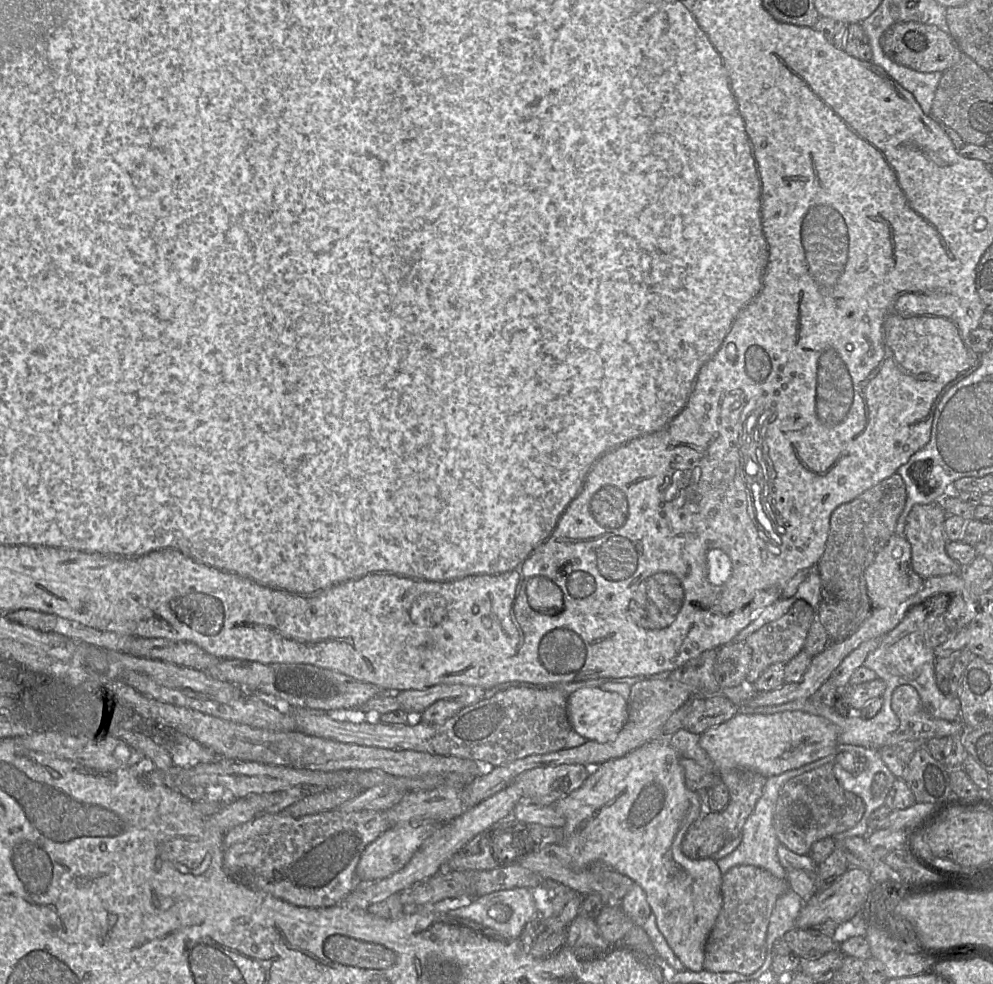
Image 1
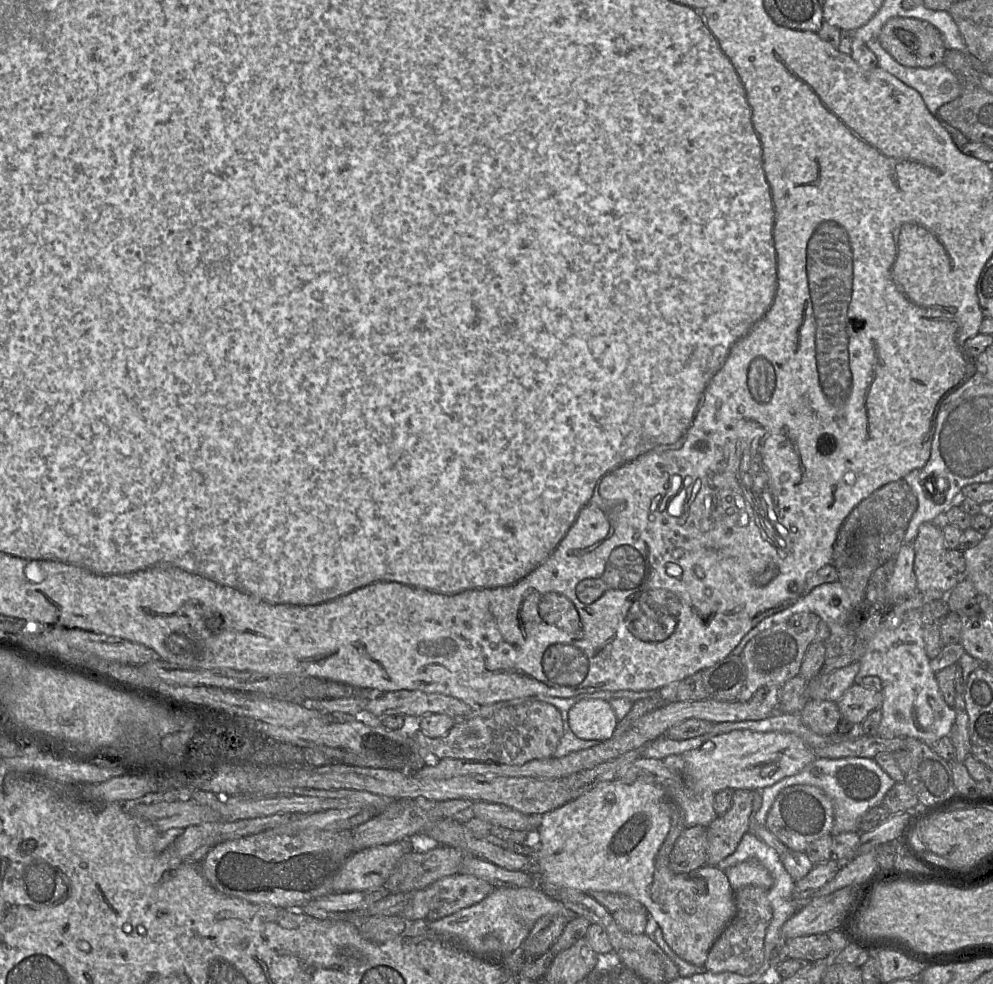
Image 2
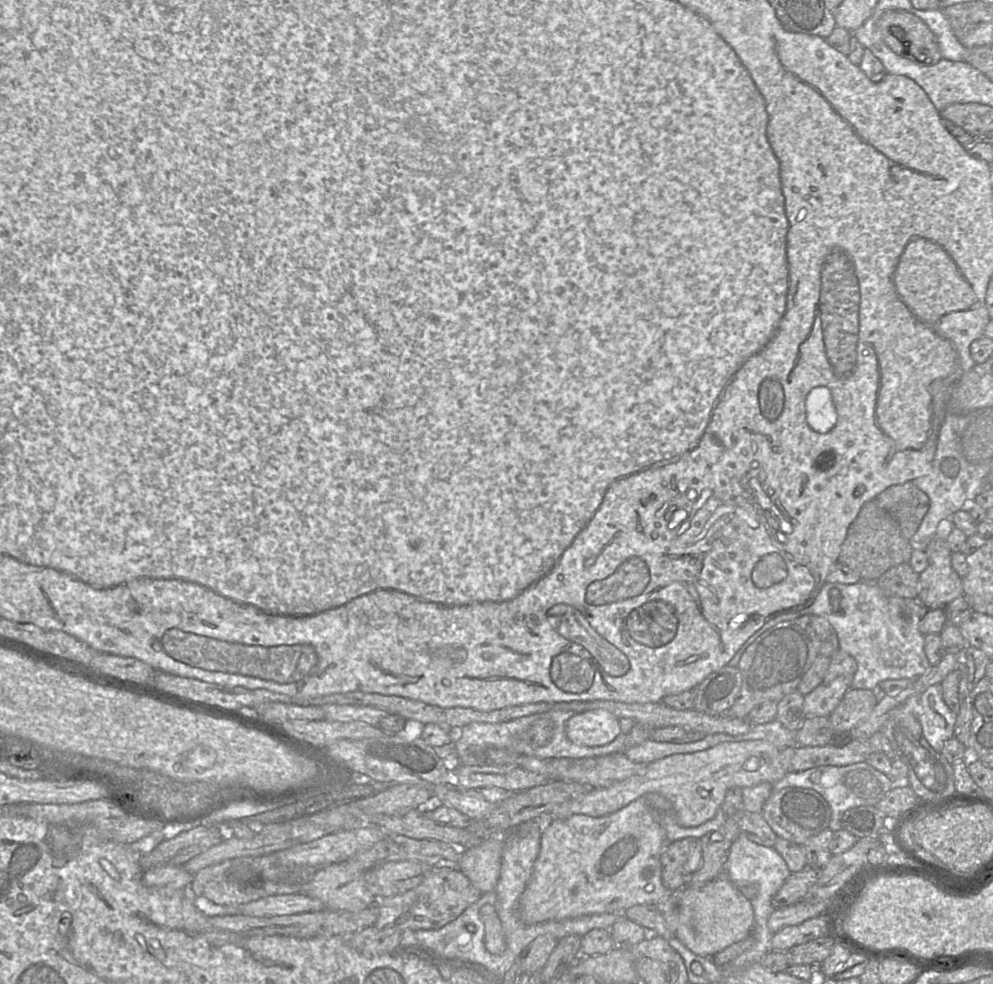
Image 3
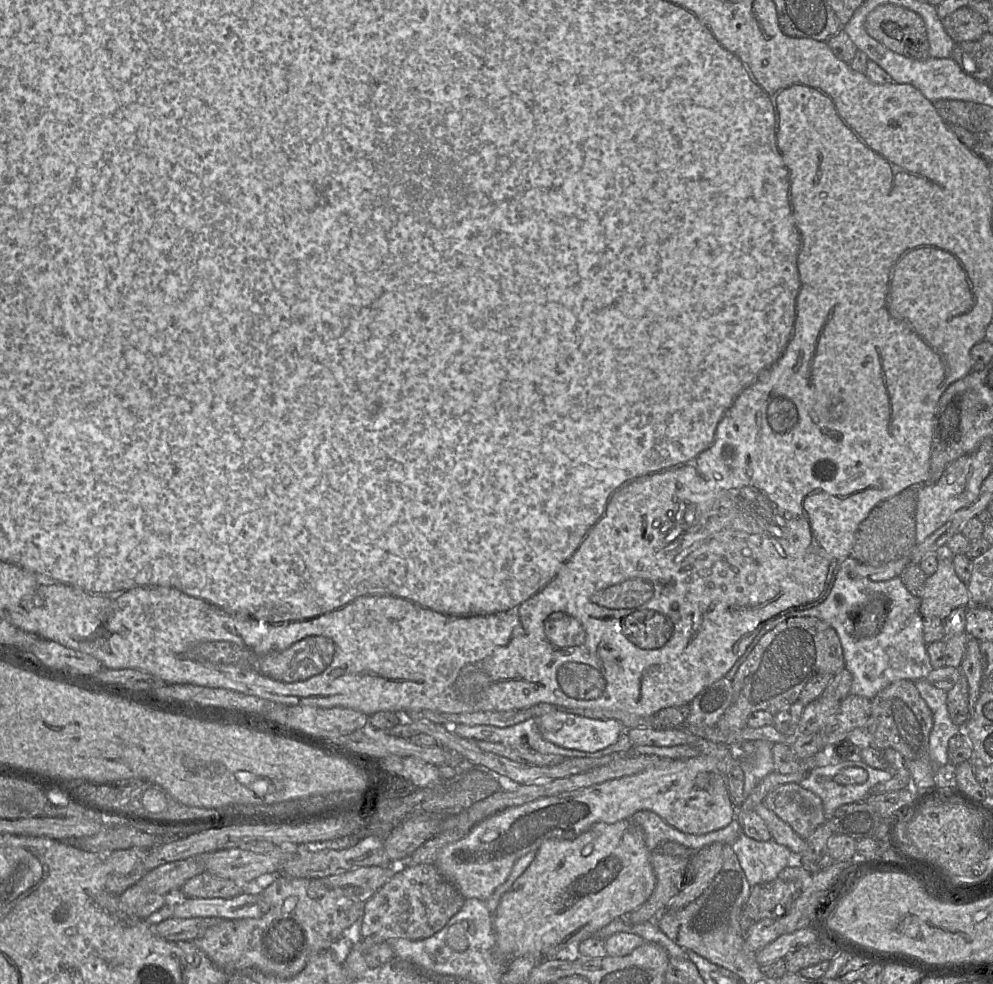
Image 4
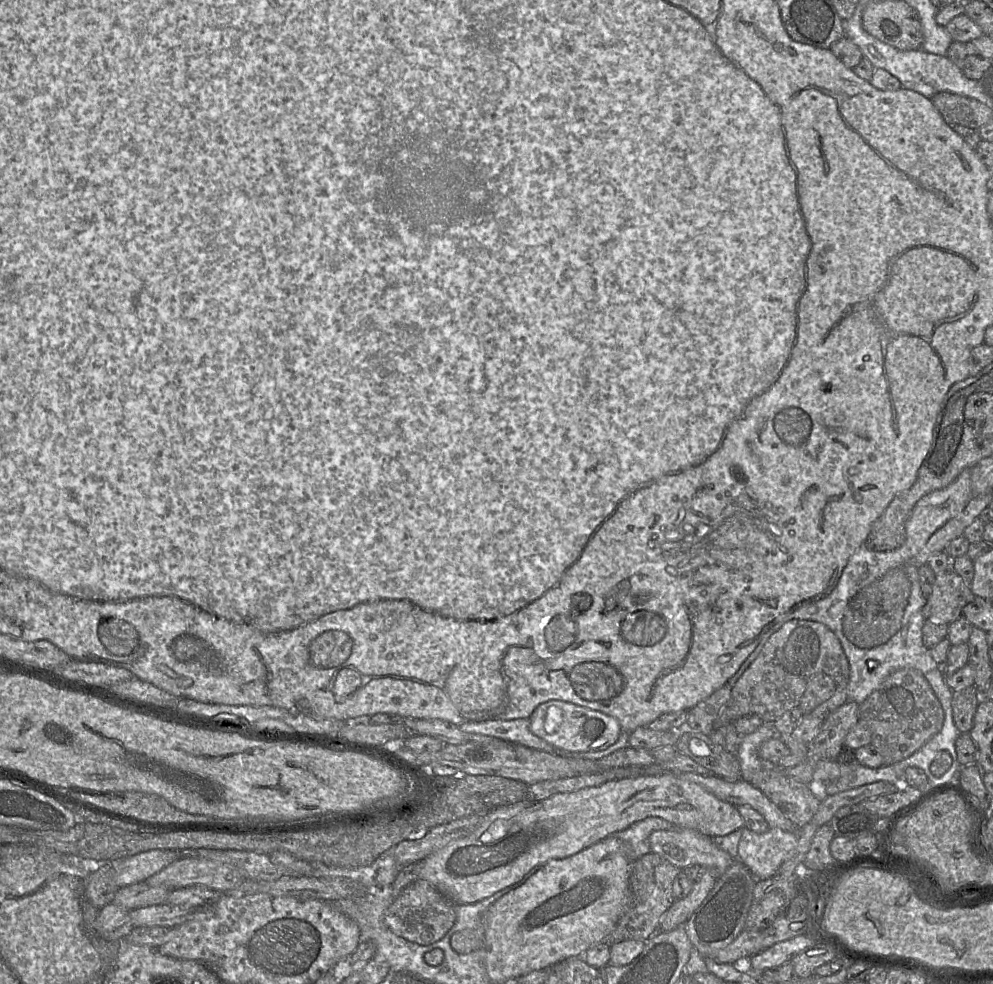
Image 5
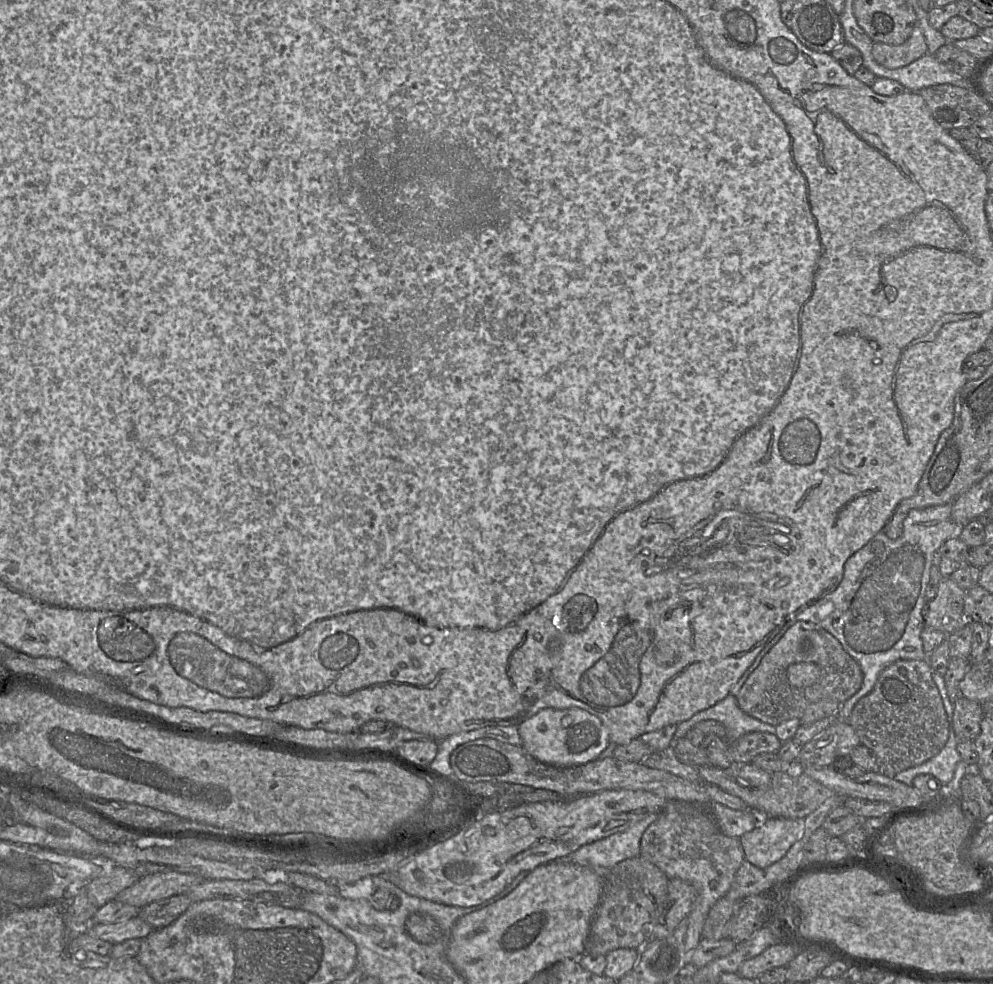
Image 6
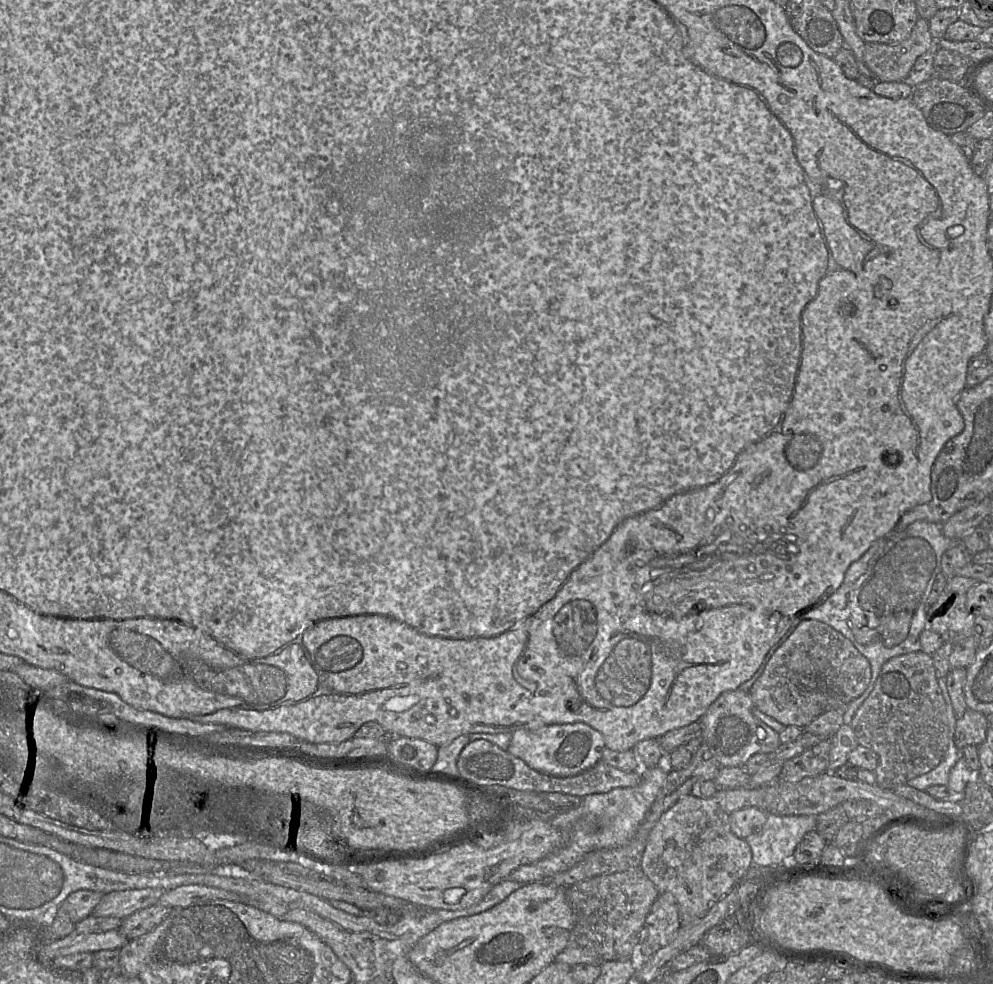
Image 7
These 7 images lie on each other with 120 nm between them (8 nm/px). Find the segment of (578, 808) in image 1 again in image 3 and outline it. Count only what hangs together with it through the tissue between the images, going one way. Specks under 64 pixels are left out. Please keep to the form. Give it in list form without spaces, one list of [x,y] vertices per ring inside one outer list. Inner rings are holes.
[[[640,797],[626,807],[603,817],[591,817],[584,814],[575,814],[566,819],[556,819],[546,828],[540,837],[540,850],[535,860],[531,878],[520,898],[519,916],[528,925],[546,921],[559,921],[593,914],[623,914],[635,905],[651,904],[663,914],[673,936],[696,955],[712,958],[716,953],[728,946],[745,939],[754,927],[754,911],[752,903],[728,878],[716,878],[702,886],[685,886],[677,890],[667,889],[662,883],[661,854],[667,846],[666,832],[660,824],[660,814],[650,807],[645,797]]]

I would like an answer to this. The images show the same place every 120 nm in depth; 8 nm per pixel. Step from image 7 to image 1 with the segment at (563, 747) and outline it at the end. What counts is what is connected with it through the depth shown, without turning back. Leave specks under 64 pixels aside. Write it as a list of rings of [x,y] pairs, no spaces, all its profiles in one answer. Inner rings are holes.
[[[584,687],[574,691],[568,698],[567,715],[572,729],[588,741],[605,743],[614,739],[628,717],[628,700],[616,692],[597,687]]]

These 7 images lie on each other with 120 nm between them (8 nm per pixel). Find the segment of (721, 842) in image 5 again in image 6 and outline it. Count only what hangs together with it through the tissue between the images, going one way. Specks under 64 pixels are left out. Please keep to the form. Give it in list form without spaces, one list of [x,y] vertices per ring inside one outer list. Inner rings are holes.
[[[760,817],[758,825],[739,838],[745,860],[767,868],[785,856],[802,832],[803,819]]]

